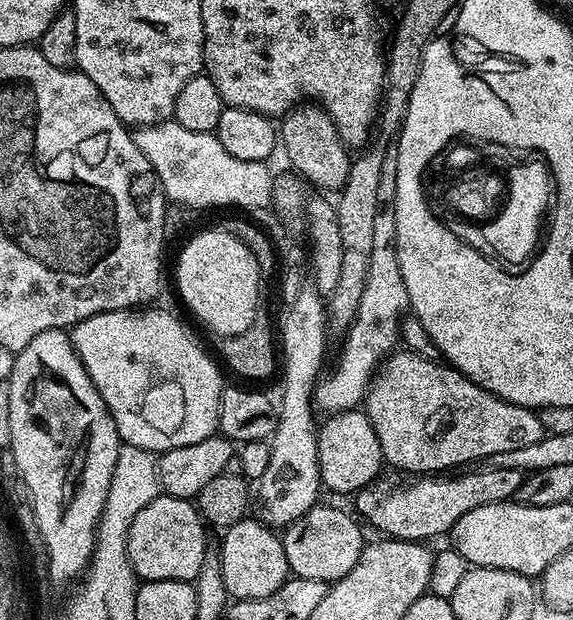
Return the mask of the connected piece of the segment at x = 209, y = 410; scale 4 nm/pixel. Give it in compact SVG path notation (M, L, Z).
M154 308L113 310L88 316L73 327L74 351L78 353L92 384L96 384L116 424L119 439L125 445L161 452L184 448L184 444L200 444L200 440L215 437L218 430L223 371L217 361L214 363L206 355L205 348L176 315L166 310L150 309Z

